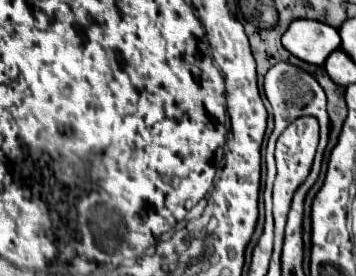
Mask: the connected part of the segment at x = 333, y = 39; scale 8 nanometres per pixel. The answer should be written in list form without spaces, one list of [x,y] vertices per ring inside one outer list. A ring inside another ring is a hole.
[[[296,19],[290,23],[286,33],[282,35],[282,47],[312,65],[322,65],[326,57],[340,47],[340,35],[334,27],[310,21],[310,19]]]

